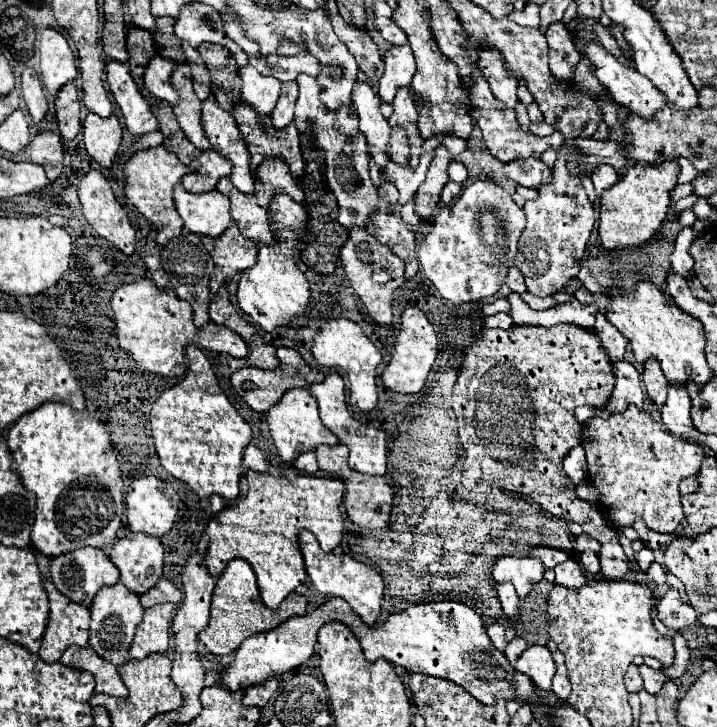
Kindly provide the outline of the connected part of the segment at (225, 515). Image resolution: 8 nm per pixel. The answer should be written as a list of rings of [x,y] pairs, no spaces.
[[[251,470],[247,496],[235,506],[225,506],[207,524],[209,548],[205,554],[205,566],[209,574],[219,576],[231,560],[243,558],[255,570],[263,604],[271,610],[279,608],[283,598],[305,582],[305,564],[297,534],[303,528],[311,530],[325,552],[331,552],[341,542],[343,514],[339,506],[343,490],[343,480],[335,476],[297,476],[295,480],[287,480]]]

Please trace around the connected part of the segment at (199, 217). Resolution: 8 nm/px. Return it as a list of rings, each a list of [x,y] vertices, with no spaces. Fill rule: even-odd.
[[[179,182],[175,186],[173,200],[177,212],[185,222],[185,228],[195,234],[217,238],[231,224],[229,198],[219,190],[195,194],[195,192],[187,192]]]

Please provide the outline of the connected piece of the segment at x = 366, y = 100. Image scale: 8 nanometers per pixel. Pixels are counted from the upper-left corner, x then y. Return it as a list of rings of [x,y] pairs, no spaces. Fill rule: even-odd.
[[[359,82],[359,86],[355,86],[353,106],[359,114],[359,130],[365,134],[365,138],[369,142],[369,152],[371,152],[373,160],[377,162],[379,168],[385,168],[387,162],[391,160],[387,154],[391,126],[379,112],[381,102],[379,102],[373,86],[369,86],[367,82]]]

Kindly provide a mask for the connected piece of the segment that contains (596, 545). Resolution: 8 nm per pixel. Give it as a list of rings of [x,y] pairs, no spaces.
[[[581,534],[581,536],[577,536],[575,540],[577,540],[577,546],[575,546],[577,552],[583,552],[583,550],[599,552],[599,550],[601,550],[601,542],[597,542],[595,538],[591,538],[589,534]]]

